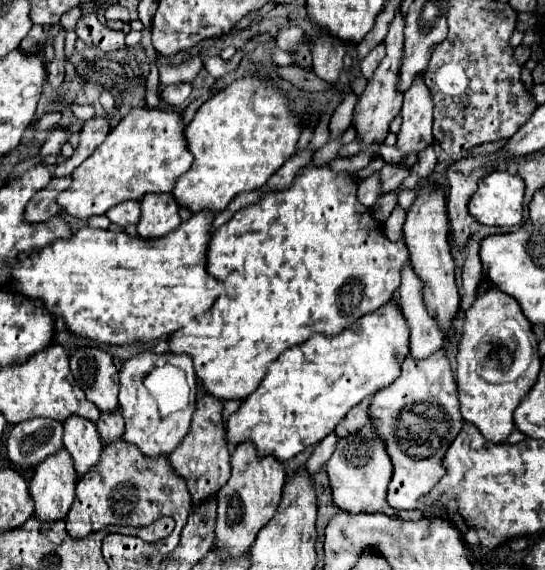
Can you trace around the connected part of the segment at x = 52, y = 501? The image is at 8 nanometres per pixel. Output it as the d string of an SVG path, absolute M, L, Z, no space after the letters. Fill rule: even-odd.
M59 449L37 465L37 475L29 483L29 493L39 519L63 519L75 499L77 471L67 449Z

